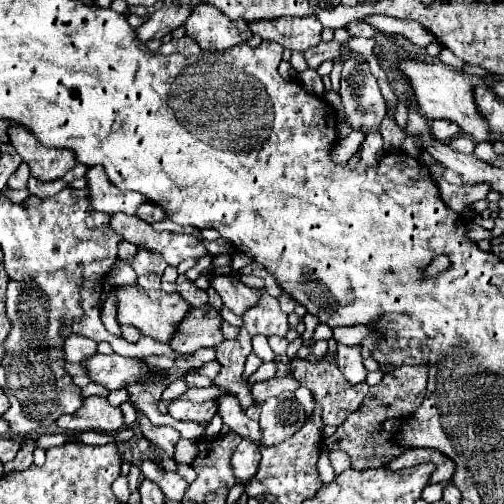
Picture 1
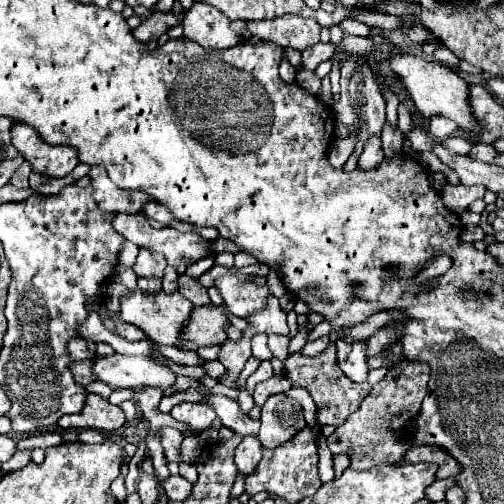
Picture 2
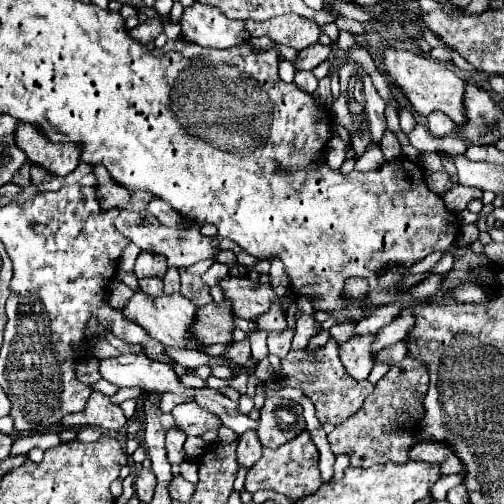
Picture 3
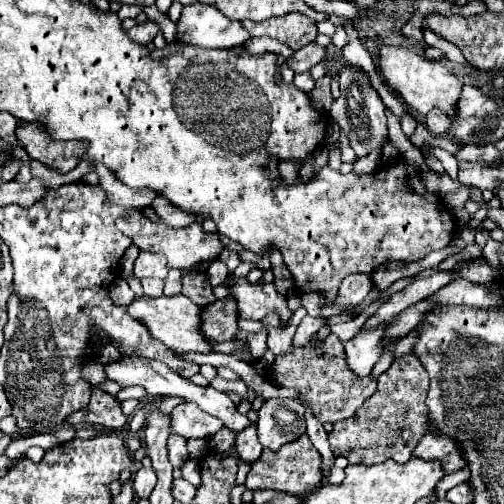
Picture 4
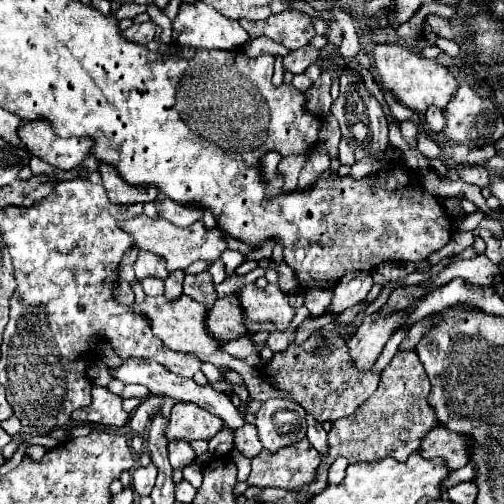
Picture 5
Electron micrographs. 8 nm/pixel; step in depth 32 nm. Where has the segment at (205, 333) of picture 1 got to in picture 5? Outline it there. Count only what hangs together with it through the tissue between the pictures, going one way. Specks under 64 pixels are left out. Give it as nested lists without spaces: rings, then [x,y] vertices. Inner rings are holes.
[[[236,294],[218,298],[216,304],[210,308],[208,314],[208,332],[212,332],[218,340],[234,340],[246,334],[244,326],[244,308],[240,306],[240,300]]]

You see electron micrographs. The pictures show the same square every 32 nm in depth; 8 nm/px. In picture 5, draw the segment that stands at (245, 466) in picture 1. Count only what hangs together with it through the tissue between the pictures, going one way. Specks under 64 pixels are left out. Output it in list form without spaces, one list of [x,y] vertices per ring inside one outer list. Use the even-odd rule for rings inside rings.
[[[244,424],[244,428],[238,428],[234,432],[234,448],[240,450],[246,458],[254,458],[262,450],[254,424]]]

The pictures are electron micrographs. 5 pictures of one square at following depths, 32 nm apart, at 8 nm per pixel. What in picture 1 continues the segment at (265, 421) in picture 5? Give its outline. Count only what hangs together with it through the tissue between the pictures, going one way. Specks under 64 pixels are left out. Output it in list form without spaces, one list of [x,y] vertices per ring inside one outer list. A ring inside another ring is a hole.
[[[292,392],[268,398],[262,404],[262,414],[260,414],[262,446],[276,446],[284,442],[288,436],[296,434],[296,430],[300,430],[304,422],[306,422],[304,410],[296,402]]]

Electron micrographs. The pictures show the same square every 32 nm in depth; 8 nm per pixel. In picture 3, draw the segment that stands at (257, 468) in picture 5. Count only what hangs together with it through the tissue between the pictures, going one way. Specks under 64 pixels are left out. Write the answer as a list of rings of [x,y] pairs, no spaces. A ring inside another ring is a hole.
[[[302,432],[294,440],[282,444],[278,450],[262,450],[262,458],[258,464],[254,464],[248,470],[246,476],[246,490],[256,492],[256,490],[274,490],[280,492],[292,500],[300,500],[308,494],[314,494],[322,486],[320,470],[318,470],[318,450],[310,440],[308,432]]]

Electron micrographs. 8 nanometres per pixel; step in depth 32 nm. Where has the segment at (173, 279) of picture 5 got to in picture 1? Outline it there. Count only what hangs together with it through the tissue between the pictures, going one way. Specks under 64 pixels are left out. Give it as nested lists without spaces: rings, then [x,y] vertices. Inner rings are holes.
[[[166,266],[164,274],[162,274],[162,290],[164,292],[176,292],[176,278],[178,278],[178,272],[174,266]]]

